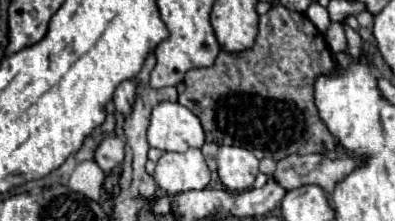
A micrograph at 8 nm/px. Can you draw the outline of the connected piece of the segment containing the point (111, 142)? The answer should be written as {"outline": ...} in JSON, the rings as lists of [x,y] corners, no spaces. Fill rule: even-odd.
{"outline":[[[107,137],[99,143],[95,151],[95,161],[105,173],[111,173],[123,163],[123,145],[125,143],[119,137]]]}

